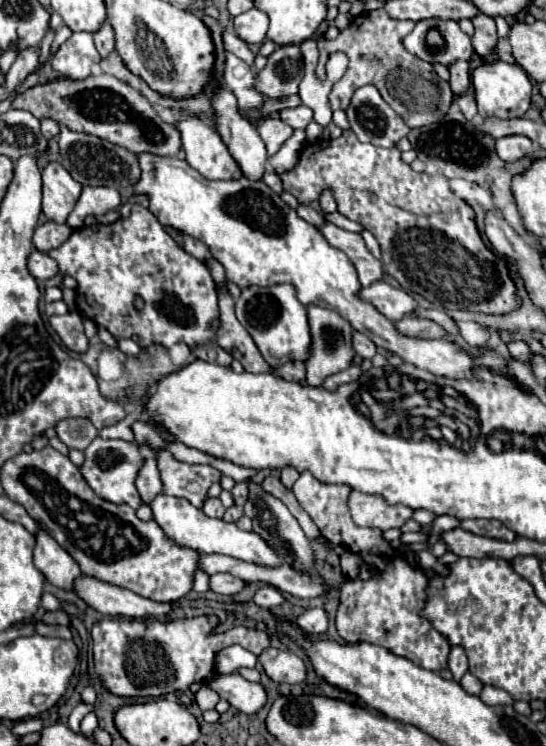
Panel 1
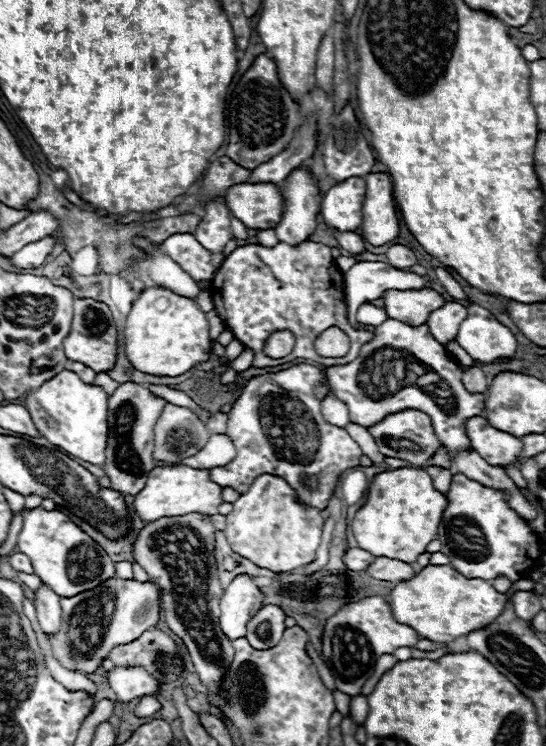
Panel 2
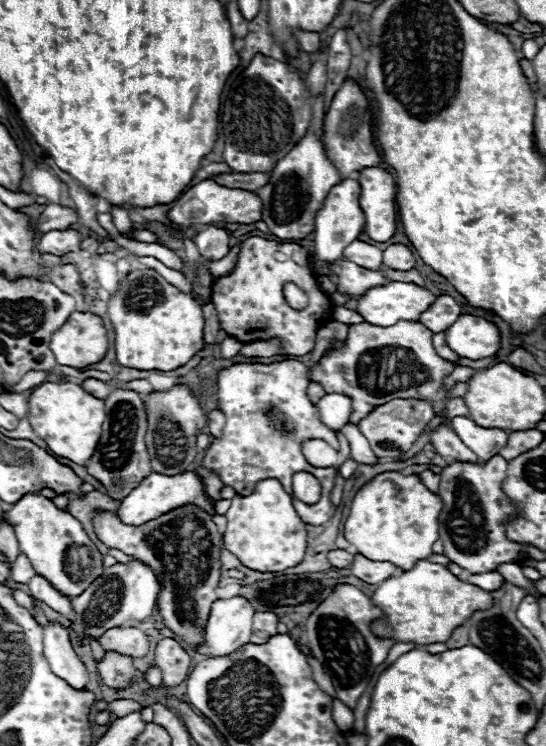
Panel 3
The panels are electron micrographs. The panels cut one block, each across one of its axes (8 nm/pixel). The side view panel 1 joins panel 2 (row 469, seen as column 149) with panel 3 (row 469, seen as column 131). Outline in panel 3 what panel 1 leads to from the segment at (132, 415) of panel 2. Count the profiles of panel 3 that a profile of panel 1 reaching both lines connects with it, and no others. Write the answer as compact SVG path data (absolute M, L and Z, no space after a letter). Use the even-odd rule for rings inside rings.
M112 390L104 402L106 402L106 420L102 426L100 444L92 454L92 460L88 460L86 470L106 488L110 498L122 500L124 496L128 496L128 492L132 492L140 484L140 480L144 480L152 472L150 456L144 444L146 410L140 394L132 390Z

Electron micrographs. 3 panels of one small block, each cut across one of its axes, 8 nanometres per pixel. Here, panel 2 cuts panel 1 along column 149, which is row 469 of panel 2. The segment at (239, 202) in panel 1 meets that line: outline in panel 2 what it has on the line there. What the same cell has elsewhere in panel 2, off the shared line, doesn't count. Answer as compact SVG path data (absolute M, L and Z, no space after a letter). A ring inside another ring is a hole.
M156 466L148 474L148 480L142 492L134 496L134 512L144 522L152 522L162 516L182 516L190 512L208 514L208 516L218 514L218 506L224 502L222 488L210 480L208 472L210 470L194 470L190 466L186 468L184 466Z

